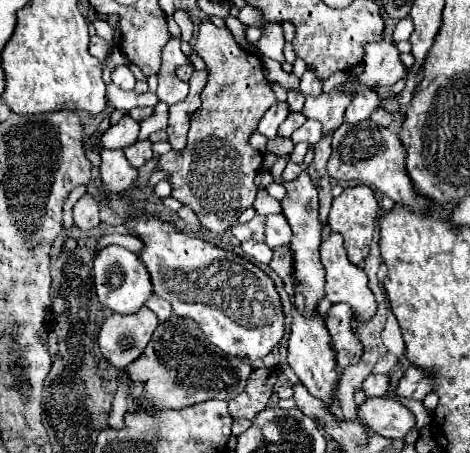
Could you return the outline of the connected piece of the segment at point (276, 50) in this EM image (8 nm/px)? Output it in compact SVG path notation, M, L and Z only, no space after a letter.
M266 25L262 29L262 37L258 39L256 43L256 49L260 51L262 57L268 57L268 59L274 59L278 63L284 63L284 37L282 37L282 25Z

